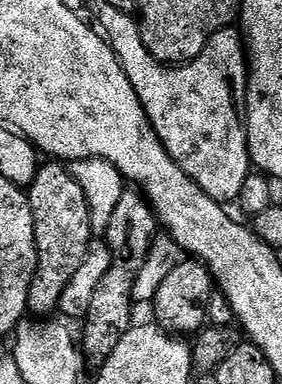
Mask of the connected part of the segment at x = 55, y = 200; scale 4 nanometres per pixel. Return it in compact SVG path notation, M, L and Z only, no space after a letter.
M42 164L38 168L35 179L27 187L31 215L35 219L35 243L37 244L37 274L33 277L29 292L29 313L33 315L53 315L60 310L63 291L67 291L75 271L79 271L79 263L83 263L87 255L87 247L95 237L87 207L87 195L83 195L83 187L75 183L75 179L64 164L49 164L53 165Z

